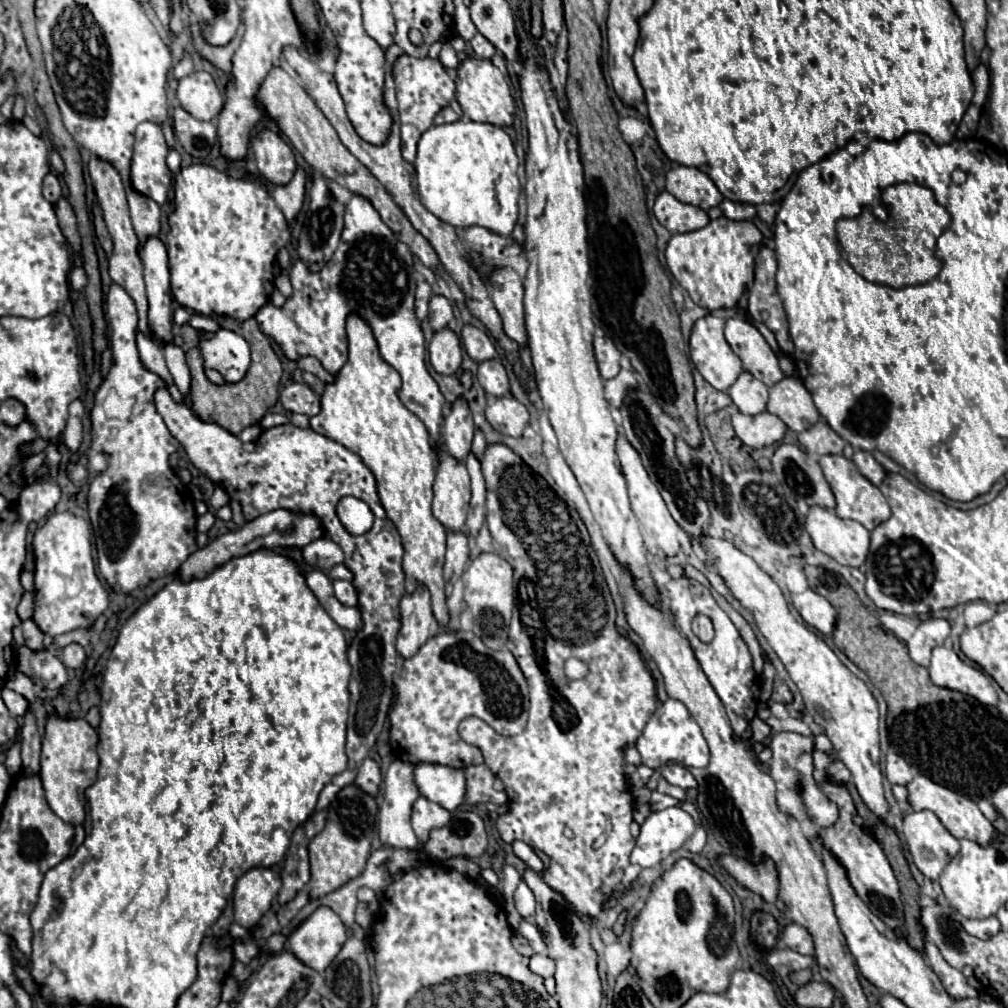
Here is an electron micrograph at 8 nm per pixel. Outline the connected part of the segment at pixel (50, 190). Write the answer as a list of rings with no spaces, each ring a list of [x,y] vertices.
[[[49,173],[49,175],[45,177],[43,195],[45,195],[45,199],[49,199],[51,203],[55,203],[55,201],[61,197],[61,185],[59,185],[59,177],[57,177],[55,173]]]

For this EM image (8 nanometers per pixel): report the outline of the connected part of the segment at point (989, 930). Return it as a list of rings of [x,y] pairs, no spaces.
[[[987,917],[981,921],[967,919],[967,921],[963,921],[963,929],[977,939],[989,939],[991,935],[995,935],[1001,929],[1001,925],[999,925],[997,917]]]

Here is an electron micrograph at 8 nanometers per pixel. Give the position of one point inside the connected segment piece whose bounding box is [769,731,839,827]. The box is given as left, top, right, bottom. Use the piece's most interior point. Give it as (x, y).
(791, 766)

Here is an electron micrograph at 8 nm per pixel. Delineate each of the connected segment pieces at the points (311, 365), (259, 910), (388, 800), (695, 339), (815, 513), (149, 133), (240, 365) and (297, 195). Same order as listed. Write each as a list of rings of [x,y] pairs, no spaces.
[[[301,357],[297,365],[299,365],[301,371],[309,371],[309,373],[316,375],[323,383],[333,383],[333,381],[335,381],[335,377],[329,375],[329,373],[319,365],[319,361],[313,359],[313,357]]]
[[[249,869],[237,883],[233,891],[235,923],[251,929],[259,923],[263,913],[271,907],[281,889],[281,875],[267,869]]]
[[[395,759],[387,773],[385,773],[385,801],[379,809],[379,839],[387,847],[401,847],[401,849],[417,849],[417,837],[411,829],[411,809],[415,799],[419,797],[419,789],[413,779],[415,765]]]
[[[705,315],[695,321],[691,331],[691,361],[699,369],[705,381],[715,389],[729,389],[737,377],[743,373],[741,359],[733,353],[723,335],[725,319],[715,315]]]
[[[811,507],[807,533],[813,545],[841,565],[861,567],[869,553],[869,531],[857,521],[839,519],[823,507]]]
[[[141,123],[135,131],[135,147],[131,159],[131,187],[153,199],[157,205],[167,203],[171,189],[171,171],[165,163],[167,143],[157,123]]]
[[[221,329],[211,339],[201,341],[199,349],[205,367],[219,371],[225,383],[241,381],[251,365],[249,343],[229,329]]]
[[[299,167],[295,171],[295,177],[291,179],[291,183],[287,183],[283,187],[273,187],[267,181],[263,181],[263,185],[269,189],[269,193],[277,201],[277,205],[283,211],[283,215],[287,217],[287,221],[293,221],[295,215],[299,213],[299,209],[303,205],[303,197],[305,197],[305,169]]]

